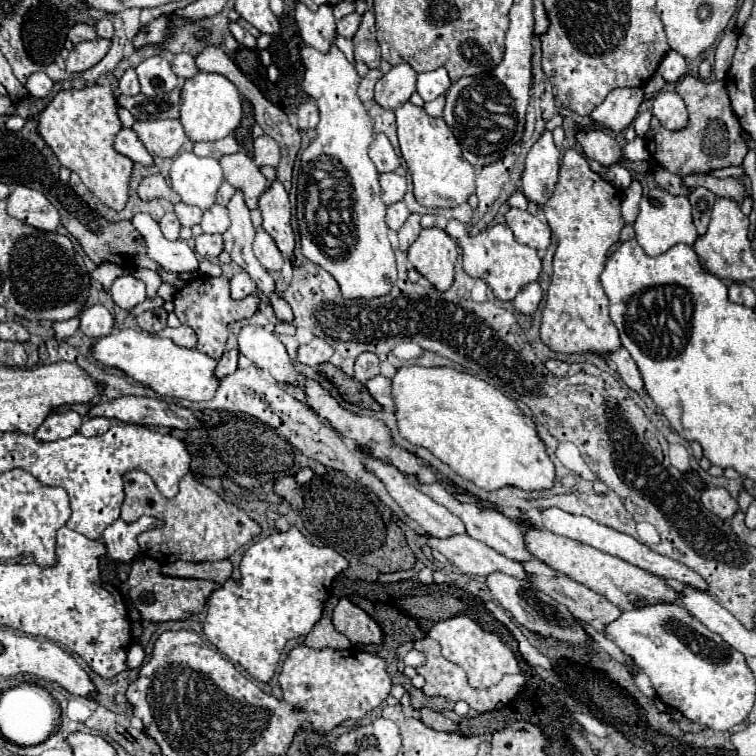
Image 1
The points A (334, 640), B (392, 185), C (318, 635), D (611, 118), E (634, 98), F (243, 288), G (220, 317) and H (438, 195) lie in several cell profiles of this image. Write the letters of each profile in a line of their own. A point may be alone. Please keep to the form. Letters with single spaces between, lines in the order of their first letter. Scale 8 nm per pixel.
A C
B
D E
F
G
H

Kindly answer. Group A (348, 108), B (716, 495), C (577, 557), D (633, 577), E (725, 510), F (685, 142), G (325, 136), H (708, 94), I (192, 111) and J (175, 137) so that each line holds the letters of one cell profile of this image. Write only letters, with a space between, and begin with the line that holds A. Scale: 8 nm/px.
A G
B E
C D
F H
I
J

